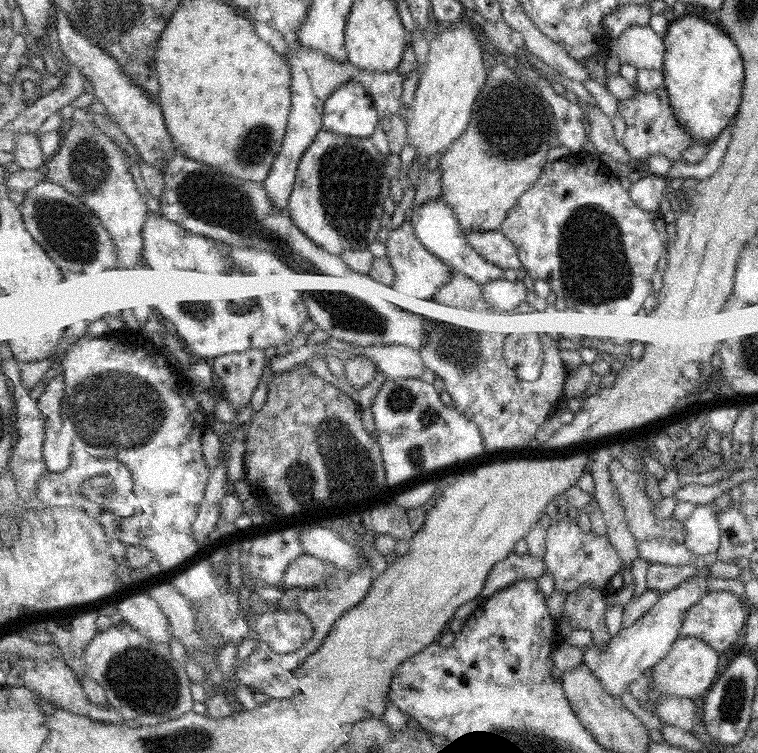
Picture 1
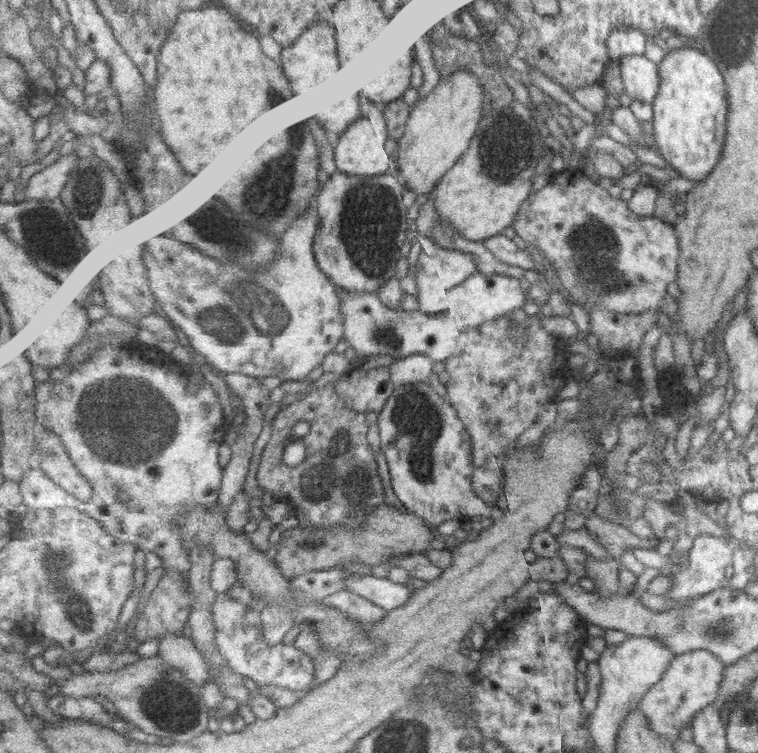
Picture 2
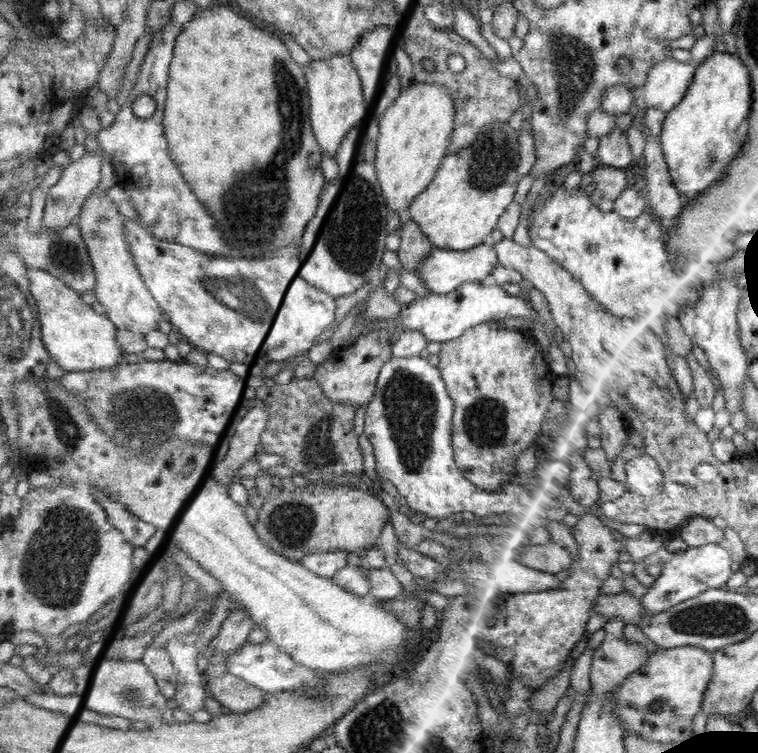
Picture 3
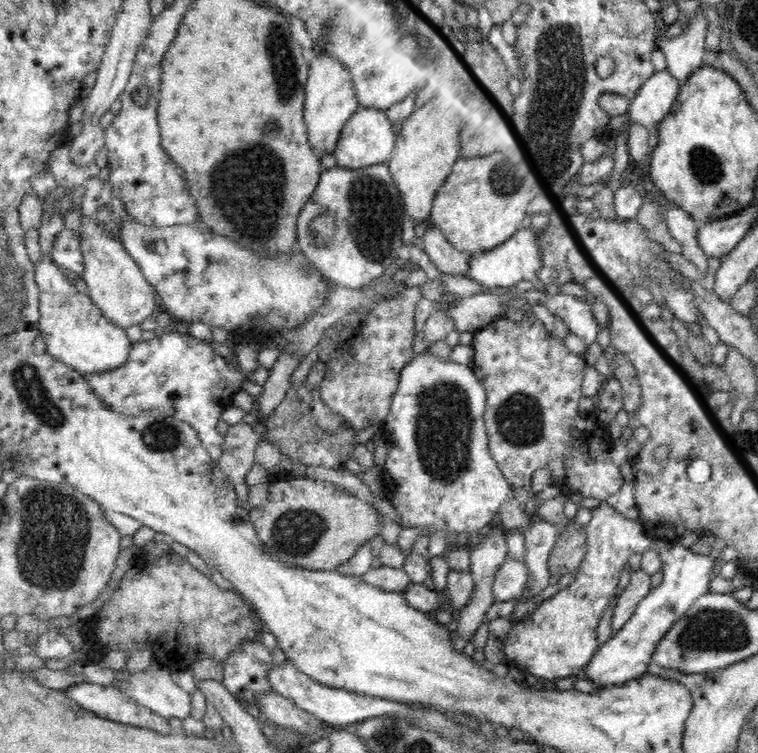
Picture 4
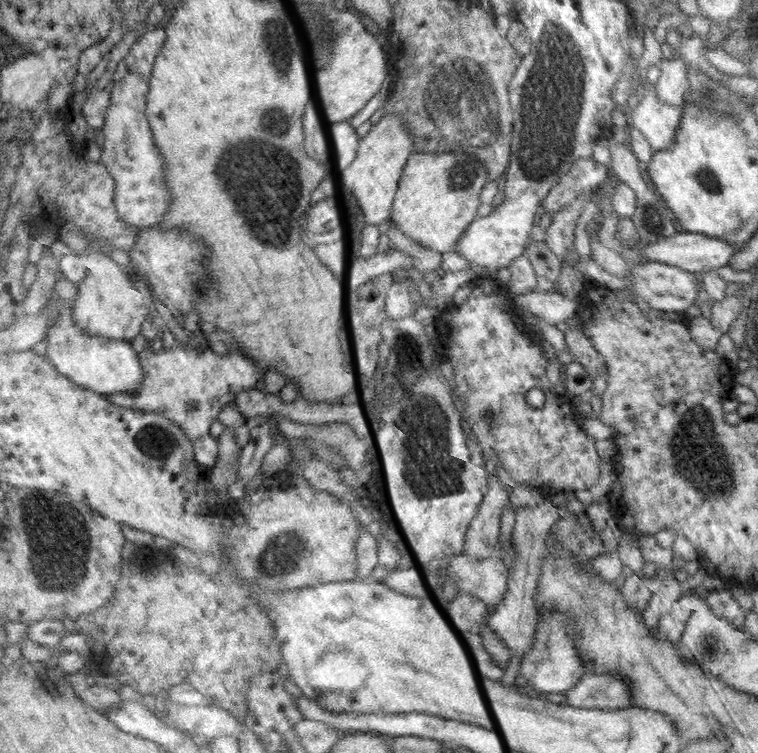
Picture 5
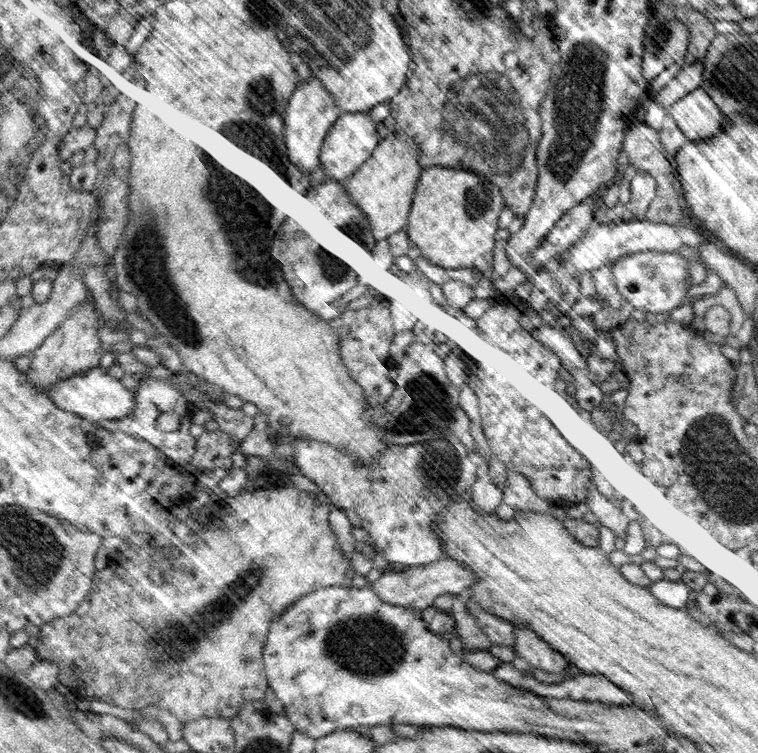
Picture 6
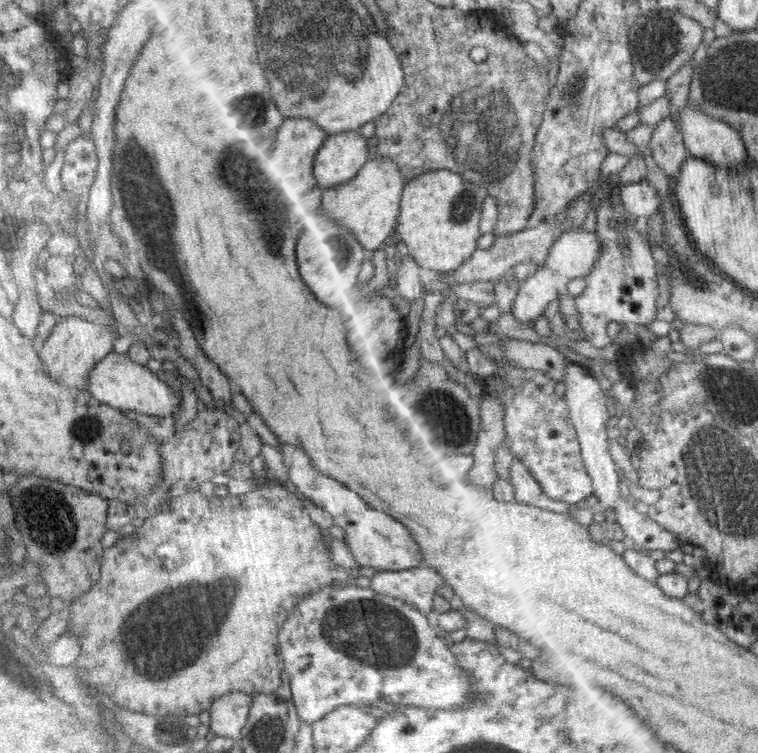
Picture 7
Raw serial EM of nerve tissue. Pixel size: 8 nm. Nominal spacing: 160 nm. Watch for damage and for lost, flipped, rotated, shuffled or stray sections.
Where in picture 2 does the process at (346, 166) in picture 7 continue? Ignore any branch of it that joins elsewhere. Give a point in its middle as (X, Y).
(368, 147)

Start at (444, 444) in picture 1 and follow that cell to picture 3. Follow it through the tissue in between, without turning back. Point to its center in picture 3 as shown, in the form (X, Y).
(410, 420)

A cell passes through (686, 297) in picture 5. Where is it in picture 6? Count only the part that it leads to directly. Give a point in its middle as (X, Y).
(657, 283)

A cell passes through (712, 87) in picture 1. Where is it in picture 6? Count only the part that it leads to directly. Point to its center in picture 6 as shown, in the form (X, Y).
(735, 184)

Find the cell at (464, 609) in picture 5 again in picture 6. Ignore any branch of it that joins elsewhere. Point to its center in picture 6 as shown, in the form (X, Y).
(500, 630)

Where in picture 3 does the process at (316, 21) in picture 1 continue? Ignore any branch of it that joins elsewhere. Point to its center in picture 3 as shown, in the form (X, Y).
(339, 101)

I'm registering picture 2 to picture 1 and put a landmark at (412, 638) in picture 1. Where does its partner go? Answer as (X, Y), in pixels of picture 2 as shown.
(439, 652)

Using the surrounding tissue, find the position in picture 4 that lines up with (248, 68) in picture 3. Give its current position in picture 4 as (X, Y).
(247, 57)

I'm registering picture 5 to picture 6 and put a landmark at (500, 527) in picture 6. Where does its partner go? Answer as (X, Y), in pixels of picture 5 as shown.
(504, 518)

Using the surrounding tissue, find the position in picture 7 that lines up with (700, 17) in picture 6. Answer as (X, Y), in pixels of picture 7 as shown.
(695, 19)

